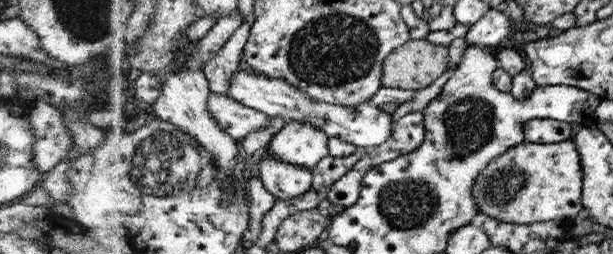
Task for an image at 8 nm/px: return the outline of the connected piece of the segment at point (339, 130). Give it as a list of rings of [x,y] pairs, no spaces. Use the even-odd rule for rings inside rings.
[[[238,71],[232,78],[230,97],[246,106],[256,107],[270,117],[286,117],[286,122],[310,121],[316,127],[322,127],[332,137],[340,137],[360,148],[377,147],[391,137],[394,132],[392,115],[380,109],[374,102],[364,102],[358,106],[342,106],[331,102],[316,102],[308,94],[301,92],[287,81],[256,76],[246,71]]]

